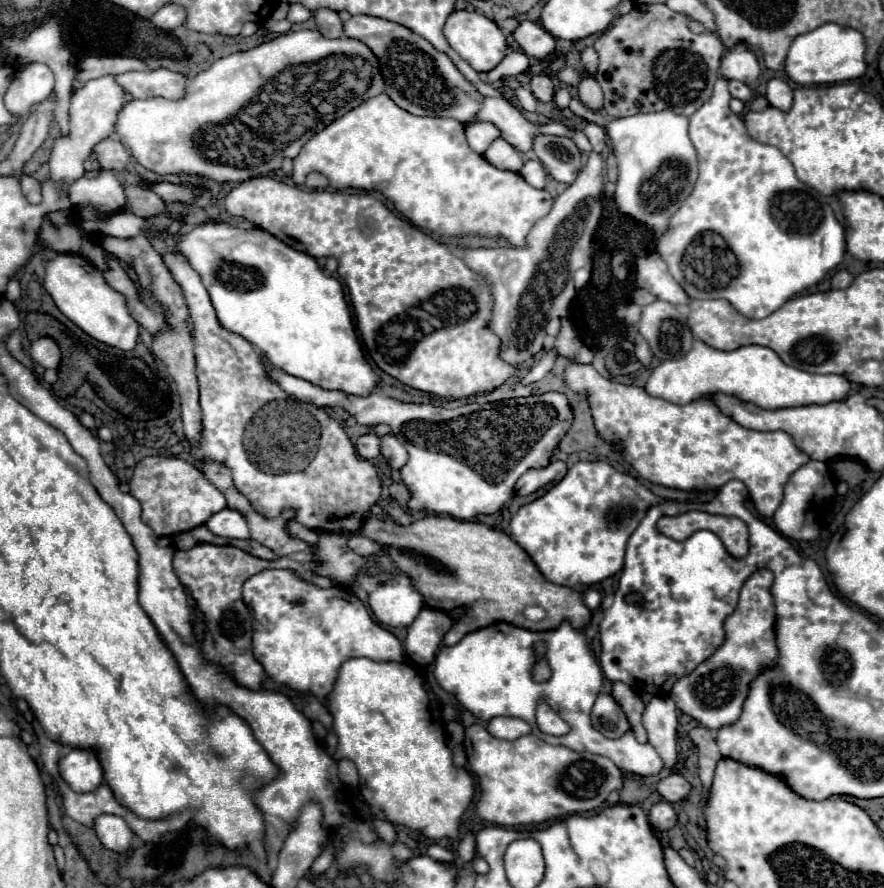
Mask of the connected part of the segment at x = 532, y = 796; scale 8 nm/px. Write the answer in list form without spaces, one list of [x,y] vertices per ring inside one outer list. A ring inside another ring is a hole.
[[[472,724],[466,728],[464,752],[468,770],[480,784],[476,814],[498,826],[540,824],[552,818],[596,810],[612,790],[620,790],[624,784],[622,772],[610,758],[552,746],[534,734],[508,742],[494,738],[482,724]]]

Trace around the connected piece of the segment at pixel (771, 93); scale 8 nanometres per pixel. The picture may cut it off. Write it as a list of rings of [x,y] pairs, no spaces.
[[[772,78],[766,84],[766,100],[780,108],[780,110],[788,110],[792,106],[792,88],[788,82],[784,82],[782,78]]]

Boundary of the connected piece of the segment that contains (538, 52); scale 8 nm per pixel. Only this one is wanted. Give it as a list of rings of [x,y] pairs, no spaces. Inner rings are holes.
[[[530,20],[520,22],[518,30],[514,32],[514,38],[524,50],[524,54],[536,60],[546,60],[548,56],[554,54],[556,48],[556,38],[548,30],[544,30],[538,22]]]

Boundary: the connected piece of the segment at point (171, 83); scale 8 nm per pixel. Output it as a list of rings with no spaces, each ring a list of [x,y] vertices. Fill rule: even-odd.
[[[166,68],[146,70],[146,72],[126,72],[126,74],[118,74],[116,80],[134,98],[162,96],[168,100],[180,100],[190,82],[188,76]]]

